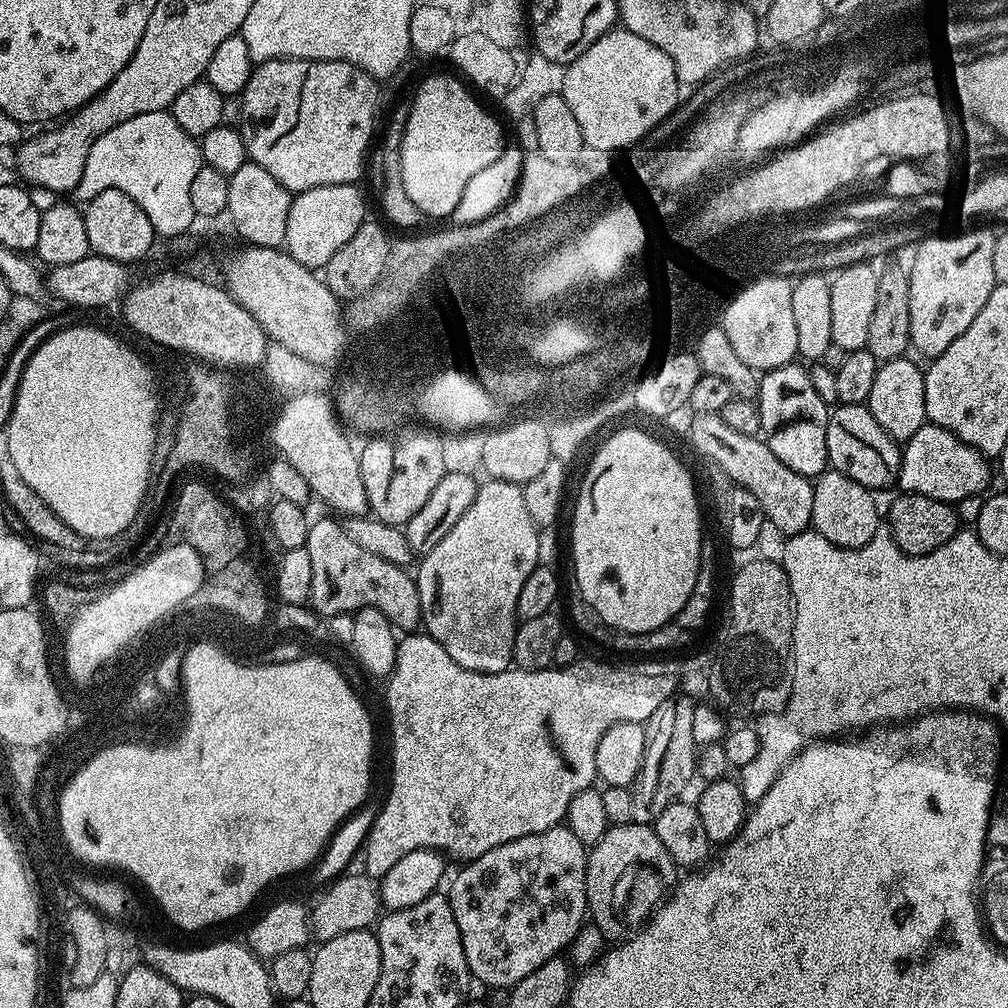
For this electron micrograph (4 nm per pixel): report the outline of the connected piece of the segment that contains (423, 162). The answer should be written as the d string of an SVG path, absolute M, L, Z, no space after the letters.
M428 76L420 84L416 97L410 100L408 121L400 143L400 177L406 194L418 205L425 217L451 217L466 187L466 182L494 162L506 147L500 124L468 93L469 85L463 79L452 76Z

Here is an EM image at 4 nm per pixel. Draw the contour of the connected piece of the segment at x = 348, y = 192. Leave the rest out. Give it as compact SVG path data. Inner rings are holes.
M331 184L295 193L290 206L290 218L286 218L286 238L283 242L288 255L302 262L302 266L313 270L323 269L324 264L330 262L330 258L334 258L334 254L338 254L338 250L342 250L342 246L346 246L346 242L350 242L350 238L354 238L354 234L365 227L364 196L358 189L356 184Z

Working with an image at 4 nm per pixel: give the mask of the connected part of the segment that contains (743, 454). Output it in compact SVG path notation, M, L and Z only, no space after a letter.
M693 415L692 425L688 428L688 440L696 447L700 456L708 459L709 465L720 467L738 488L750 490L754 498L762 505L764 519L785 537L799 532L809 531L814 510L813 481L807 476L790 470L790 466L778 462L774 458L774 450L764 443L763 439L738 434L738 430L730 430L726 422L717 415Z

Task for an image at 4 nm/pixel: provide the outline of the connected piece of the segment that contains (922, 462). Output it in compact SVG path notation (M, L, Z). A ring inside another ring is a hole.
M926 422L920 427L918 434L914 434L903 445L900 453L900 478L898 484L905 492L922 494L926 498L934 498L955 505L957 500L979 496L989 491L989 489L987 490L988 483L991 482L992 476L994 480L994 472L993 469L992 472L988 469L988 464L990 464L989 457L984 456L978 450L974 450L974 446L970 446L966 442L962 442L954 434L950 434L950 430L942 430L942 426Z

